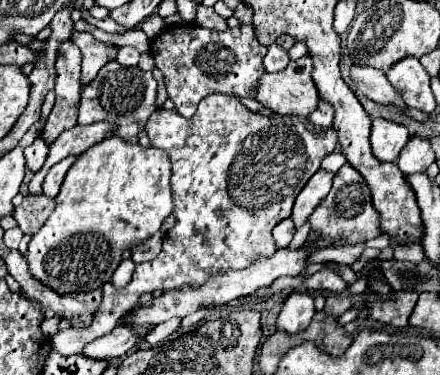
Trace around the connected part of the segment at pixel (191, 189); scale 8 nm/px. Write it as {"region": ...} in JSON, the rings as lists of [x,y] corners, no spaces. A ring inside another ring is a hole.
{"region":[[[226,94],[206,96],[198,104],[198,110],[192,118],[184,118],[176,110],[156,110],[146,122],[146,132],[150,144],[166,150],[172,162],[170,186],[176,224],[164,236],[162,252],[158,254],[158,258],[154,258],[152,262],[136,264],[134,276],[126,288],[114,288],[112,284],[104,286],[102,302],[88,328],[68,328],[52,336],[52,348],[64,356],[80,354],[80,346],[84,342],[90,342],[92,338],[100,338],[100,334],[108,334],[108,330],[114,330],[120,314],[132,310],[132,306],[138,304],[138,298],[144,292],[176,290],[176,286],[182,286],[184,282],[192,282],[194,286],[198,286],[200,282],[204,282],[204,278],[208,278],[208,274],[218,274],[228,268],[240,270],[260,254],[274,254],[276,244],[272,240],[272,228],[292,214],[296,196],[318,172],[322,158],[334,152],[338,144],[334,126],[326,130],[314,128],[308,118],[300,116],[260,116],[246,110],[234,96]]]}

